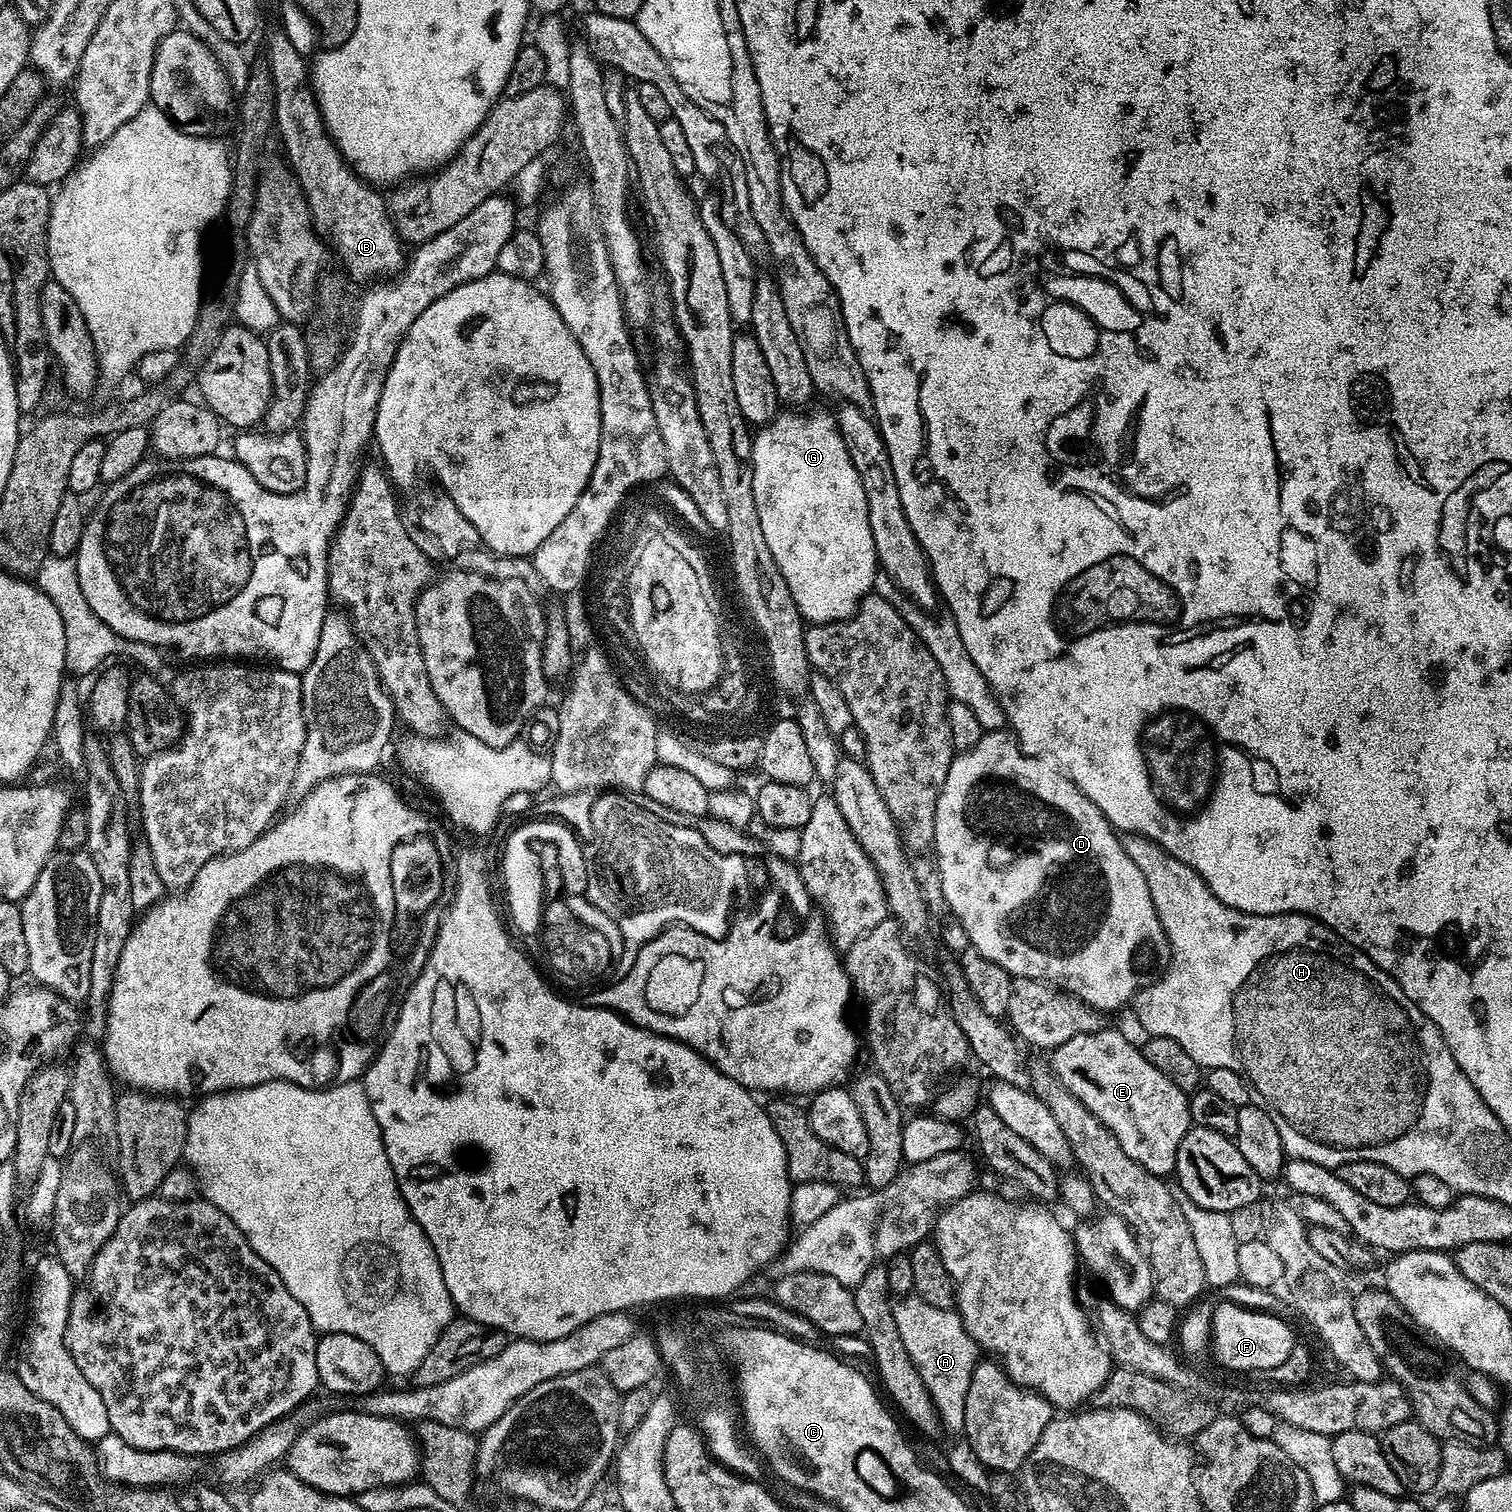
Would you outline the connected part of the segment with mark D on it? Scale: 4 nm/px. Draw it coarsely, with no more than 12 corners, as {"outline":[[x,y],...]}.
{"outline":[[1011,731],[953,755],[968,943],[1101,1014],[1172,948],[1121,837]]}

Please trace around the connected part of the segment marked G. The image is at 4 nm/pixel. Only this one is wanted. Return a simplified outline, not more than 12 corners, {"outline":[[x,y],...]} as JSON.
{"outline":[[833,415],[752,437],[754,506],[809,625],[878,575]]}

